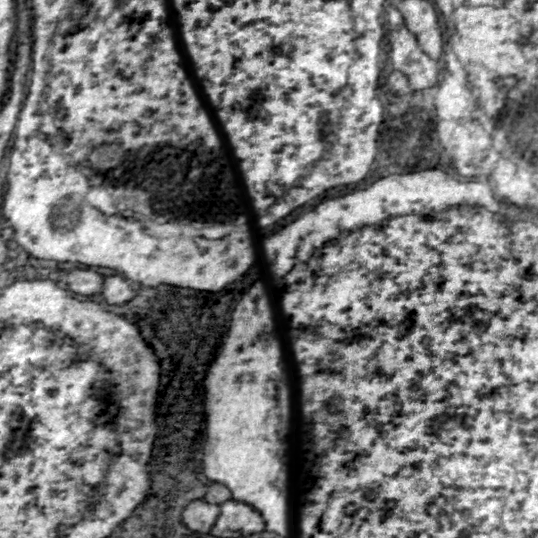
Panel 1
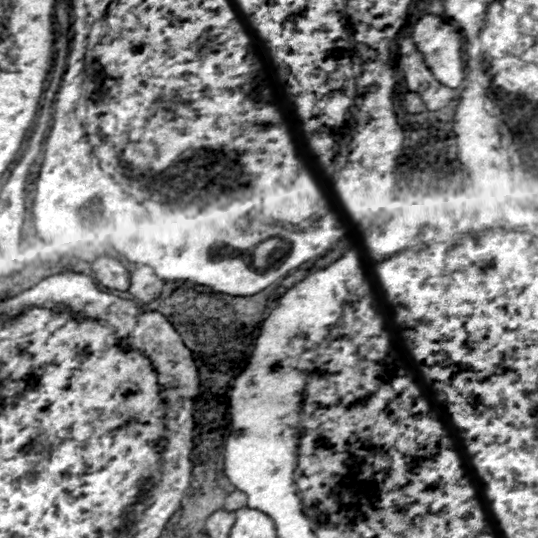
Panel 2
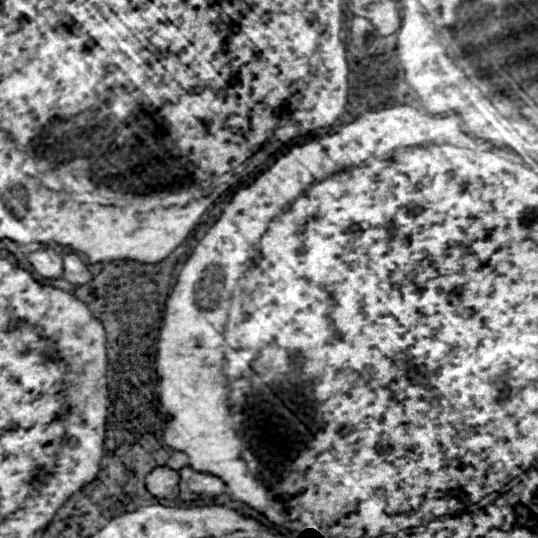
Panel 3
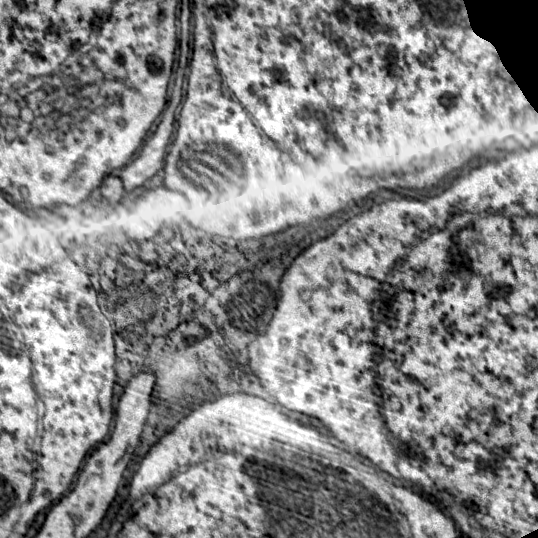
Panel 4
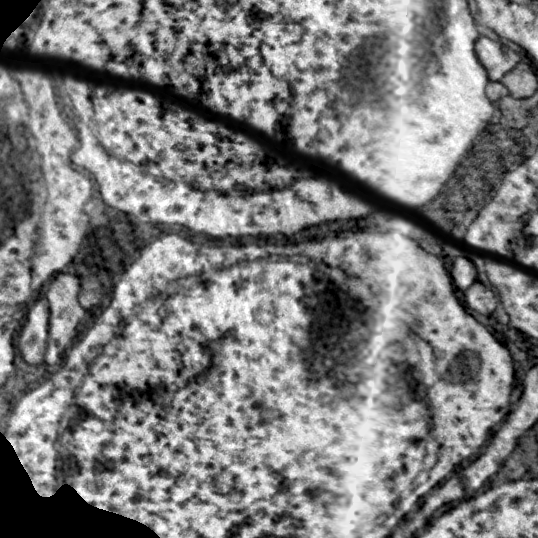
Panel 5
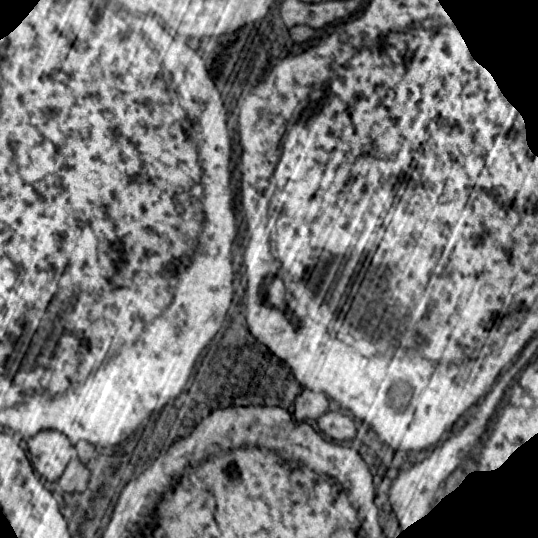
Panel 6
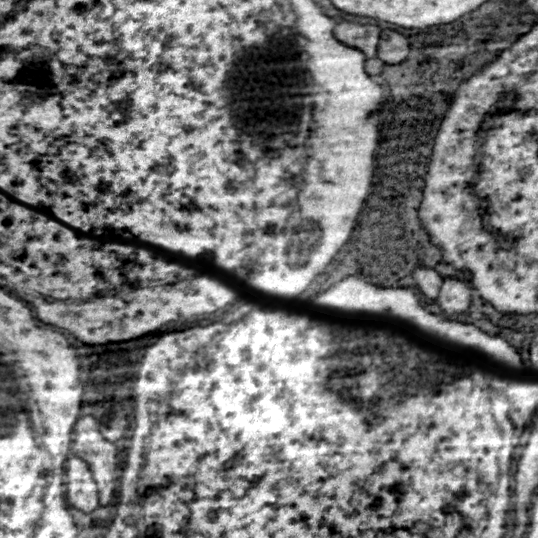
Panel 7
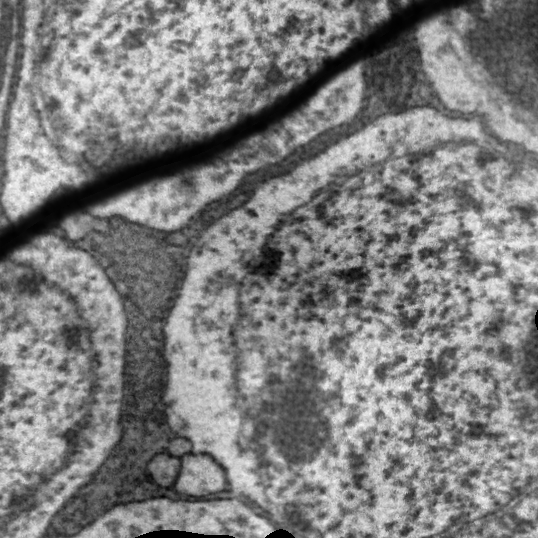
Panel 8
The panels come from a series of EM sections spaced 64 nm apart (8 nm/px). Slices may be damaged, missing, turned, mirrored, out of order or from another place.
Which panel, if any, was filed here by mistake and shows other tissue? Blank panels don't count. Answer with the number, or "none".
4

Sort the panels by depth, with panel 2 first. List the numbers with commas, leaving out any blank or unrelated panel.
2, 6, 8, 1, 5, 3, 7

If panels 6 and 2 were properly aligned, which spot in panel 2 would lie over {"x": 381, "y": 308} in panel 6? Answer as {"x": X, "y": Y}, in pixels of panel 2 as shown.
{"x": 175, "y": 177}

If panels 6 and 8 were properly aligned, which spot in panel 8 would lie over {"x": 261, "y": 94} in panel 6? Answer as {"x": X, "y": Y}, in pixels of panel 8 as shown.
{"x": 354, "y": 81}

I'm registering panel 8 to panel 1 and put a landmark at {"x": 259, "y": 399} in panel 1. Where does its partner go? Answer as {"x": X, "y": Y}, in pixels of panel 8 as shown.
{"x": 215, "y": 346}

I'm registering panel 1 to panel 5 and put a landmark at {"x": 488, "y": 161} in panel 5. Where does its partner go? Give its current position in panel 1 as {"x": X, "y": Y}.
{"x": 179, "y": 432}

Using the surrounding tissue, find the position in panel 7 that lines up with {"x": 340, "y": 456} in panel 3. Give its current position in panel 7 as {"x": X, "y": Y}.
{"x": 215, "y": 38}

